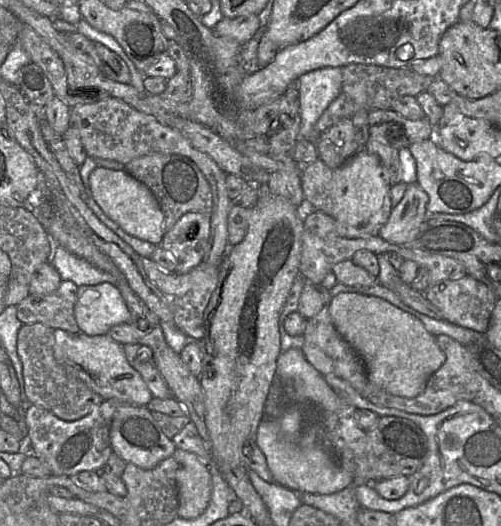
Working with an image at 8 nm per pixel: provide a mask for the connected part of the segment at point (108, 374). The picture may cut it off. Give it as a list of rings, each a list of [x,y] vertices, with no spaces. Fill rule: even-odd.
[[[54,329],[54,338],[55,359],[69,375],[85,383],[104,400],[115,399],[121,403],[144,407],[153,398],[140,373],[128,362],[123,345],[107,334],[90,336],[80,330],[70,333]]]

